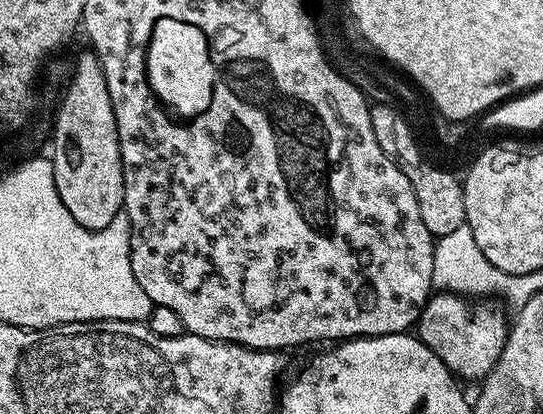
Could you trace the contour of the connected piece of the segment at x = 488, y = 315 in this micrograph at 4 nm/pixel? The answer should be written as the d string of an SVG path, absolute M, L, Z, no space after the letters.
M453 293L431 294L416 324L416 334L440 361L459 380L485 379L494 368L495 361L506 344L508 319L502 316L501 306L493 307L490 301L471 301Z

